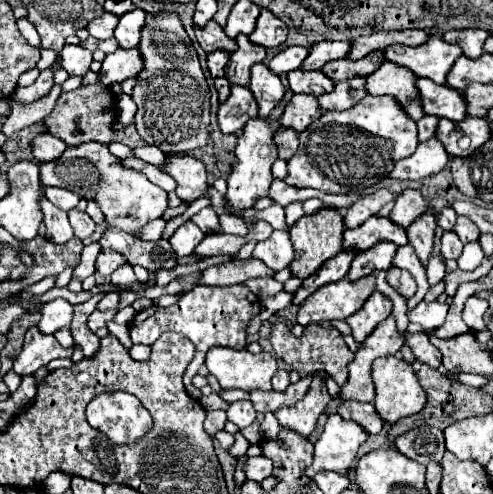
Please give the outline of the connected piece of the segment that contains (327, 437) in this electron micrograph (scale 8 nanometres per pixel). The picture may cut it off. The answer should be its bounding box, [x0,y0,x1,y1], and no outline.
[308,413,368,477]

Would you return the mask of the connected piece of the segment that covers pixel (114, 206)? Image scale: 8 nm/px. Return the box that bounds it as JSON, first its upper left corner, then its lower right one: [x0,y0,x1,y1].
[40,143,168,237]

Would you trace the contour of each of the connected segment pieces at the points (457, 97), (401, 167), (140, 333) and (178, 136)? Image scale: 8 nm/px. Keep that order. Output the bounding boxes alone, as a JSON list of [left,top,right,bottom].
[[416,79,466,123],[390,137,450,179],[130,285,260,387],[132,15,210,155]]

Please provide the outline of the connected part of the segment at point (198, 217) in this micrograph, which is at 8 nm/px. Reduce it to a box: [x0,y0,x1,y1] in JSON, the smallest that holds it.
[192,207,222,233]

